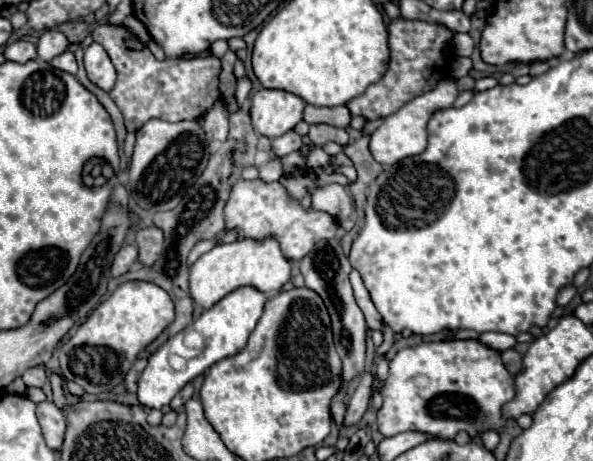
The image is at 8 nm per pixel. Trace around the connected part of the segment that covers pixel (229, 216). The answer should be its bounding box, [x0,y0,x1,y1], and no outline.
[226,180,336,258]

